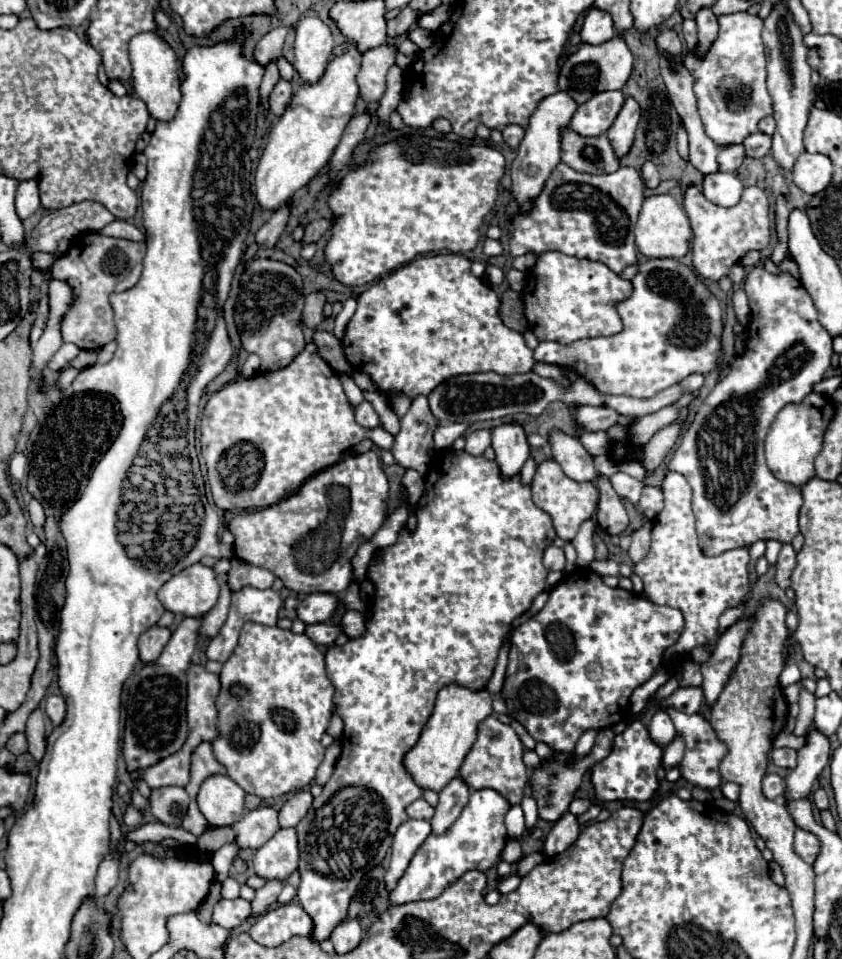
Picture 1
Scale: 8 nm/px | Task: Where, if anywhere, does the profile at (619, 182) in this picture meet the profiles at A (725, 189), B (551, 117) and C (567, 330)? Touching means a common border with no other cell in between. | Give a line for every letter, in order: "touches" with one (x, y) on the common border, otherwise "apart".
A: apart
B: touches (540, 193)
C: touches (581, 258)

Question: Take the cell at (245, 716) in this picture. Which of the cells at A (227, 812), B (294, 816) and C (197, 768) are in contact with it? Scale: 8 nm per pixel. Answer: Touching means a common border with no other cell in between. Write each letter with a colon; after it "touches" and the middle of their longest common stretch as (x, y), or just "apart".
A: touches (236, 783)
B: touches (297, 790)
C: touches (214, 755)

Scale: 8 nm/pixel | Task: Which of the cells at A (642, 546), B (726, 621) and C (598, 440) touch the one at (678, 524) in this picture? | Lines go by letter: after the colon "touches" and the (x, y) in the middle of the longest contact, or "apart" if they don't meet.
A: touches (650, 544)
B: touches (721, 615)
C: apart

